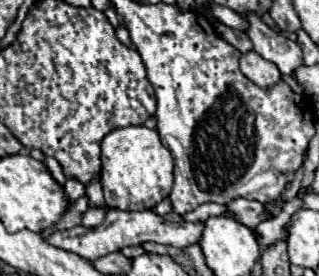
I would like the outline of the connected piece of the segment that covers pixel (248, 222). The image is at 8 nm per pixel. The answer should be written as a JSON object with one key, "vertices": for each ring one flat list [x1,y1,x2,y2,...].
{"vertices":[[235,198,233,202,227,204,227,208,229,208,229,212,233,212,237,216,239,222,243,222,245,226,249,226,251,230,255,230,257,224,261,220,265,220,263,218,265,206,261,202,249,202,247,198]]}

